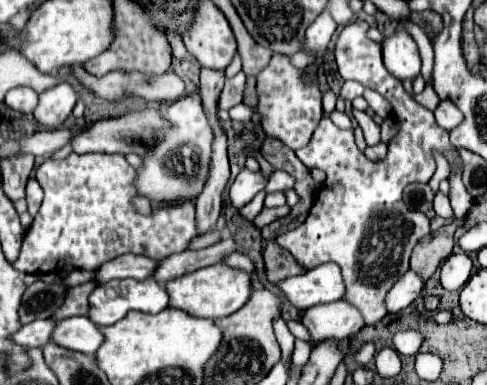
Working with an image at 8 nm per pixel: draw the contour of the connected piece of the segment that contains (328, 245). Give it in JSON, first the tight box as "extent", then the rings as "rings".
{"extent":[275,21,459,325],"rings":[[[353,21],[349,25],[343,27],[343,31],[339,33],[337,37],[337,43],[335,43],[335,61],[337,61],[337,69],[339,69],[339,75],[343,79],[353,79],[353,81],[359,81],[361,85],[369,87],[369,89],[375,89],[379,91],[389,103],[391,103],[391,115],[393,119],[399,123],[399,131],[397,135],[389,141],[389,153],[383,161],[371,161],[367,159],[355,145],[345,145],[345,155],[339,163],[335,163],[335,171],[333,167],[325,167],[325,173],[327,173],[327,179],[307,215],[307,219],[295,227],[293,231],[287,231],[283,235],[277,235],[275,237],[275,243],[283,249],[287,249],[297,261],[301,261],[301,267],[305,271],[317,267],[317,265],[323,265],[323,263],[337,263],[341,267],[341,273],[343,273],[343,283],[345,283],[345,297],[343,301],[349,301],[353,307],[357,307],[365,319],[367,325],[373,325],[377,321],[381,321],[385,315],[387,315],[387,309],[385,309],[385,293],[393,287],[393,283],[409,271],[409,257],[411,257],[411,251],[413,247],[417,245],[417,241],[425,235],[421,235],[421,229],[417,227],[419,221],[415,217],[415,221],[411,221],[415,225],[415,229],[391,229],[391,223],[389,219],[395,217],[395,215],[389,215],[389,213],[397,213],[399,207],[401,207],[401,193],[405,189],[407,183],[413,183],[413,181],[427,181],[433,177],[435,173],[435,157],[433,153],[435,151],[441,152],[445,158],[450,161],[450,165],[454,167],[459,163],[459,154],[455,147],[452,146],[449,140],[449,132],[443,131],[437,123],[435,123],[435,117],[429,109],[425,109],[423,105],[419,105],[401,85],[401,81],[397,81],[393,75],[389,75],[389,71],[385,69],[383,65],[383,59],[381,59],[381,45],[371,41],[367,37],[367,29],[369,25],[365,21]]]}

